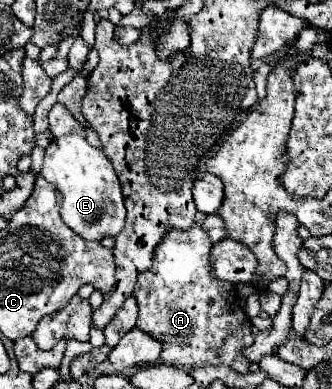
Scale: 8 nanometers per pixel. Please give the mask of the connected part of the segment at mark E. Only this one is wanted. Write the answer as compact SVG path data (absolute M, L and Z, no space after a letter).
M79 134L53 138L45 148L45 160L39 172L61 192L61 218L83 240L101 242L105 236L117 236L125 224L125 206L119 178L105 158L103 150L93 148Z

